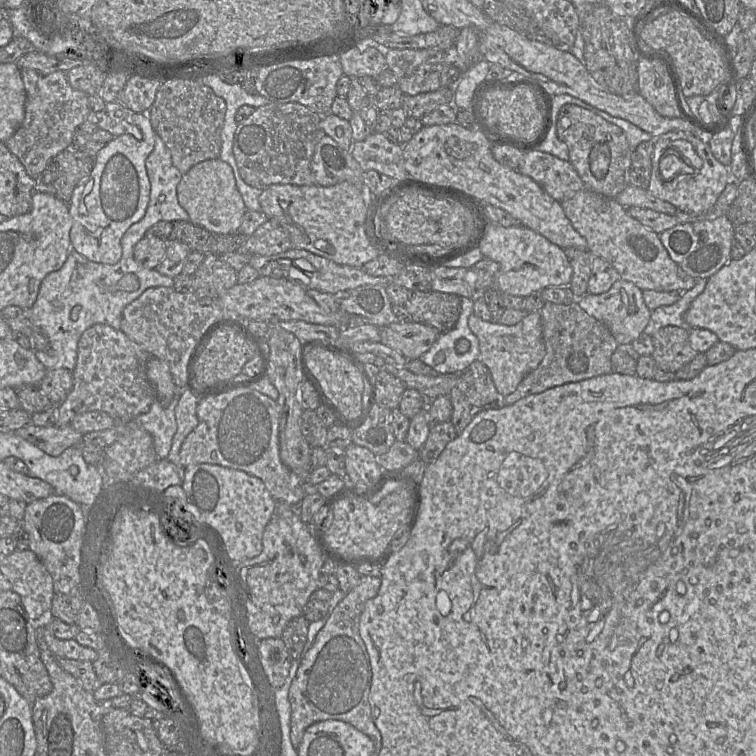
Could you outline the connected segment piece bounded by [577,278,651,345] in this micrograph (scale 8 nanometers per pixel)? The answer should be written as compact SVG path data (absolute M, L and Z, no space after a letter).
M619 279L602 294L586 293L577 299L578 305L590 316L604 324L619 345L631 344L646 328L651 311L646 306L643 291L630 281Z

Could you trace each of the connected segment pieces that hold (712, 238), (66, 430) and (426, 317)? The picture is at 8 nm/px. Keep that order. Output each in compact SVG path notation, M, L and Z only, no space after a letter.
M726 214L714 219L677 224L659 234L670 258L695 279L708 279L731 260L735 226Z
M31 423L26 424L20 429L15 430L14 433L17 436L22 437L39 449L51 456L59 456L64 450L74 445L81 445L83 434L76 431L70 424L66 426L35 426Z
M412 291L404 306L412 321L432 326L444 333L459 320L461 297L436 291Z

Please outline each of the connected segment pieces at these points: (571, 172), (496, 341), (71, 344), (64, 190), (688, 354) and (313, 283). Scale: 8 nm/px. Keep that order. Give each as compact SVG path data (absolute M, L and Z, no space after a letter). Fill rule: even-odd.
M538 149L524 152L517 170L536 181L553 199L560 203L572 197L577 191L586 189L569 161Z
M541 312L528 313L512 326L484 321L474 313L468 322L470 330L479 340L478 360L489 369L497 391L504 397L513 393L523 378L535 370L545 357Z
M155 134L154 149L147 157L145 165L151 183L148 207L143 218L131 225L124 233L121 239L122 256L119 262L113 265L94 262L71 248L63 266L59 270L49 273L42 280L35 303L29 310L26 310L30 321L40 329L49 341L49 349L47 351L35 351L36 358L46 369L65 368L72 372L77 362L78 342L84 331L95 324L106 324L114 329L121 329L124 308L137 299L146 289L151 287L173 287L173 278L162 275L156 269L147 269L141 266L135 260L133 251L136 243L157 222L190 220L188 213L180 206L177 197L177 186L183 174L174 166L170 151L157 134ZM160 195L165 196L165 200L162 203L159 201Z
M64 149L35 178L34 192L49 193L69 204L75 187L91 173L94 158L83 149Z
M665 326L651 337L654 347L651 357L661 370L677 372L697 354L690 345L686 327Z
M291 248L288 251L272 255L252 255L248 264L255 268L259 276L286 278L300 284L305 289L315 289L324 293L336 294L345 290L356 289L364 285L383 285L393 283L393 277L372 276L363 269L340 265L305 249Z

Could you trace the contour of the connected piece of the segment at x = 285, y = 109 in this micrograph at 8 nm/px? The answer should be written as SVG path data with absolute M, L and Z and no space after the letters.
M269 102L256 108L234 133L233 153L244 182L258 189L274 184L316 184L310 163L316 144L325 135L320 127L322 116L296 102Z

